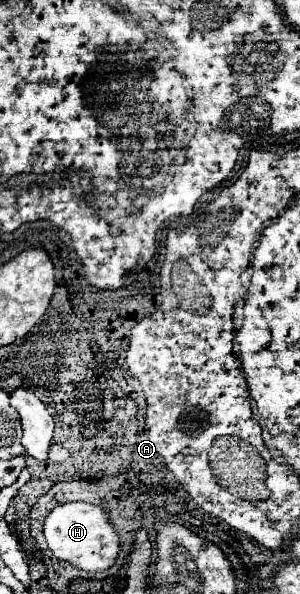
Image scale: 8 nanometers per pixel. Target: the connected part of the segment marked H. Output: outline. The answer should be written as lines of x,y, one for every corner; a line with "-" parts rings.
70,502
70,504
56,506
46,516
44,538
48,542
48,548
52,550
52,554
58,560
66,560
66,562
70,562
82,570
90,570
90,572
110,568
120,550
118,534
108,524
108,518
102,512
102,508
86,504
86,502

